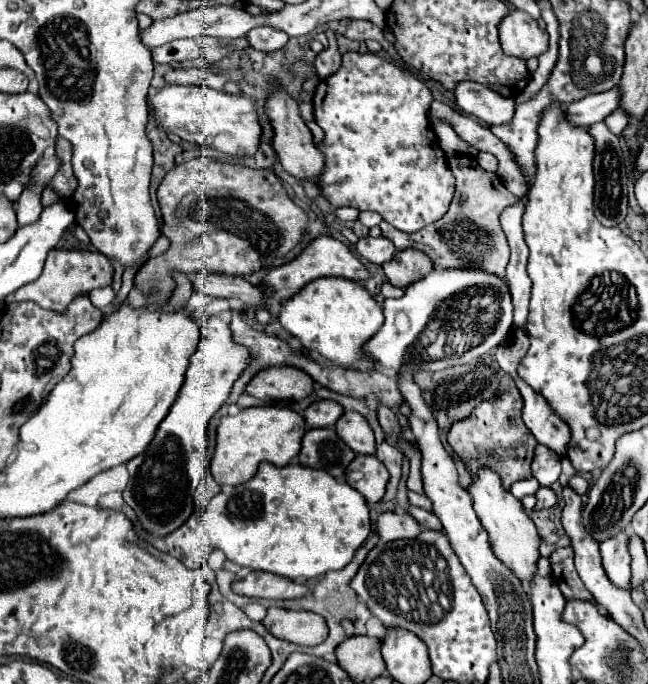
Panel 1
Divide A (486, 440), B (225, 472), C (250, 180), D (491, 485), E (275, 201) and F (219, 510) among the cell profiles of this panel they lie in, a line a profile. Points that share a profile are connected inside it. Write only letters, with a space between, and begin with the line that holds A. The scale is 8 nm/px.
A
B
C E
D
F

